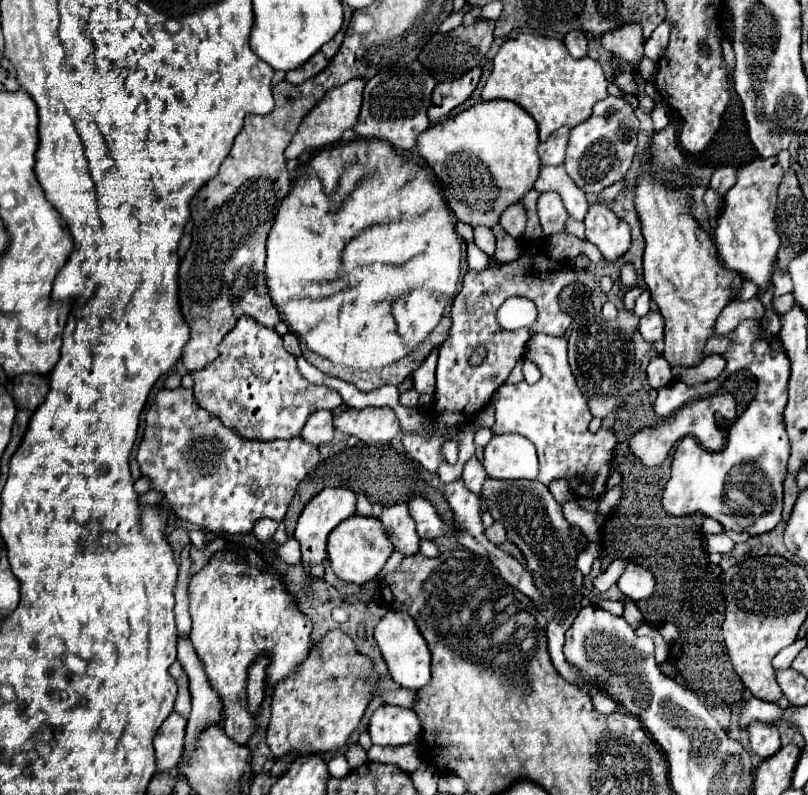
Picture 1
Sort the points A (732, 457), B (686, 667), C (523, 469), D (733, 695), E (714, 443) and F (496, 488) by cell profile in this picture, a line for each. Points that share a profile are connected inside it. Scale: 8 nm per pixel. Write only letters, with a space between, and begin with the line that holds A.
A
B D
C
E
F

